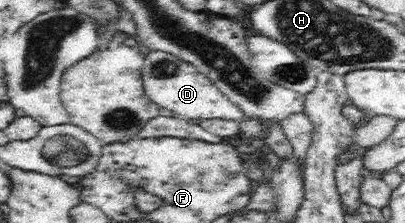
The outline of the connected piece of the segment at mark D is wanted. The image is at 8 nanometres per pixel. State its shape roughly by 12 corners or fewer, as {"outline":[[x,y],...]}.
{"outline":[[168,52],[144,54],[145,94],[193,120],[244,118],[209,77]]}

